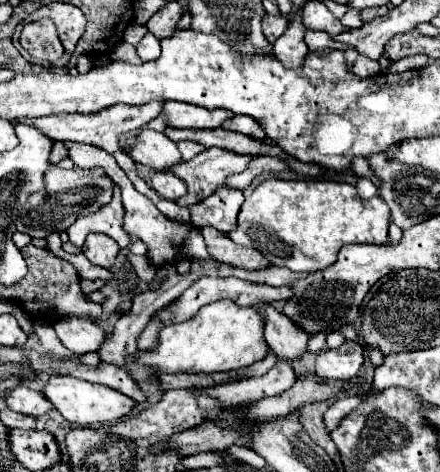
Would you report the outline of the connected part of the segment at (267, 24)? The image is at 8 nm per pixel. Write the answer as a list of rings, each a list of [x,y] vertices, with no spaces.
[[[264,16],[262,20],[262,30],[264,30],[264,36],[270,44],[274,44],[288,28],[288,20],[286,16]]]

